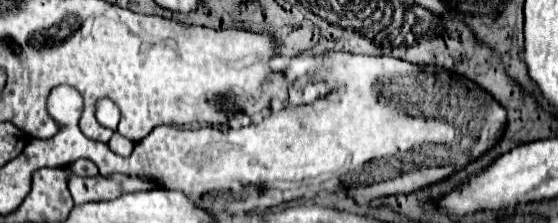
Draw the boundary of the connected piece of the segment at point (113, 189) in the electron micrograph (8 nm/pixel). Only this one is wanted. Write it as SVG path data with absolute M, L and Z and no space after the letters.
M68 173L68 189L76 205L90 203L90 201L104 201L116 199L128 191L142 191L142 189L156 189L152 181L140 177L126 177L126 175L112 175L112 177L80 177L76 173Z

